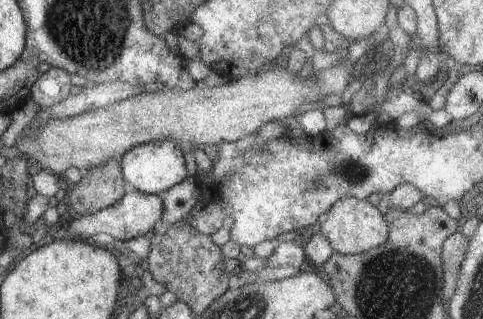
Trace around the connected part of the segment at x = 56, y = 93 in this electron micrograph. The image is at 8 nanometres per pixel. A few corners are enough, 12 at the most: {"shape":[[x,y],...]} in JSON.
{"shape":[[51,66],[29,89],[39,107],[69,94],[69,73]]}

